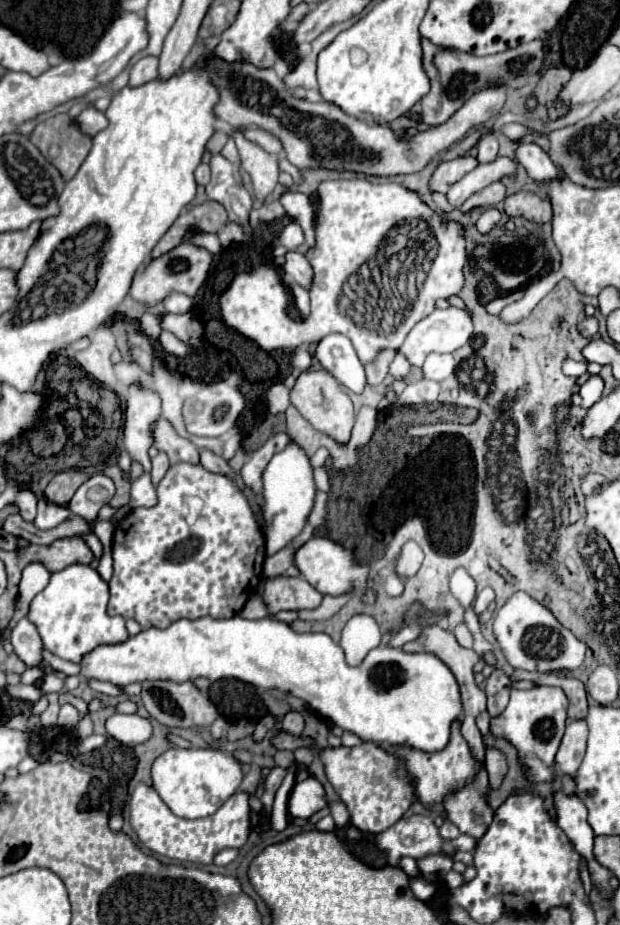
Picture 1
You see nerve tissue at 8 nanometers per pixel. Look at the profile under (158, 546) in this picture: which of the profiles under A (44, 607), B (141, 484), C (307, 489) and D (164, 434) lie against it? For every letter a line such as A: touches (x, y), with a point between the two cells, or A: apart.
A: touches (107, 605)
B: touches (150, 506)
C: touches (264, 540)
D: touches (186, 461)

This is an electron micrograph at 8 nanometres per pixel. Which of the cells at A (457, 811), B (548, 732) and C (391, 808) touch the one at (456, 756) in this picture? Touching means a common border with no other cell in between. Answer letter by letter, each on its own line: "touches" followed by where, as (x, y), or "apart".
A: touches (458, 790)
B: apart
C: touches (403, 768)

